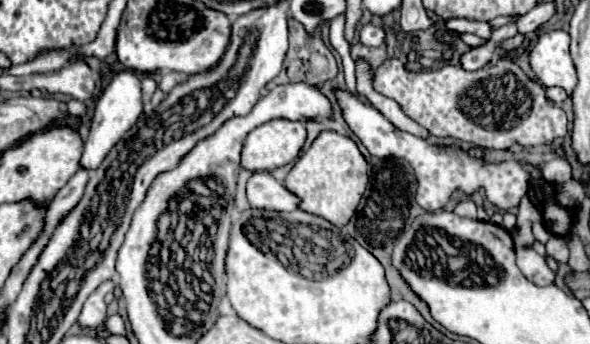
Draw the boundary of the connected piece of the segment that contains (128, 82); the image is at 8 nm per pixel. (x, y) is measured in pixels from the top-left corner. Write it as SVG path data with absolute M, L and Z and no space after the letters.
M134 71L116 73L114 79L108 83L108 87L102 91L102 95L100 95L100 99L96 103L90 137L86 139L84 155L80 159L80 165L88 167L88 169L96 169L102 163L102 159L108 155L108 151L118 143L118 139L130 127L134 127L134 123L142 115L142 107L144 107L142 105L142 81L138 77L138 73L134 73Z

